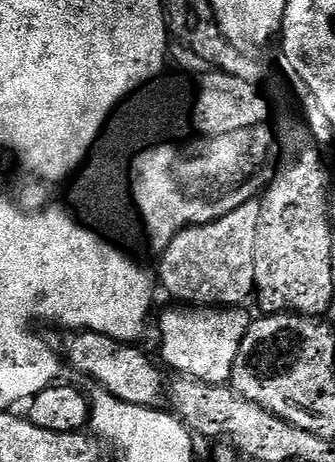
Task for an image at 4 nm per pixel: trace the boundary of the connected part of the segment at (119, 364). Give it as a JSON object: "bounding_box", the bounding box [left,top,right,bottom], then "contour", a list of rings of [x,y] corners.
{"bounding_box":[62,331,168,409],"contour":[[[90,331],[72,332],[66,336],[62,354],[67,362],[80,374],[92,378],[110,394],[130,406],[140,406],[143,409],[161,409],[168,400],[166,380],[163,380],[159,370],[139,347],[120,343],[114,338]]]}

